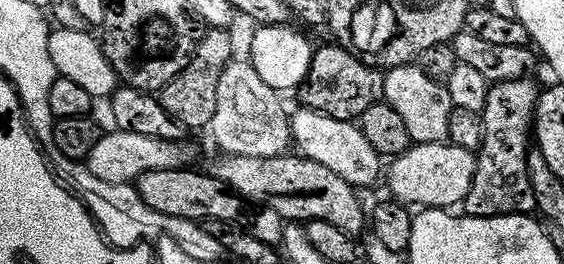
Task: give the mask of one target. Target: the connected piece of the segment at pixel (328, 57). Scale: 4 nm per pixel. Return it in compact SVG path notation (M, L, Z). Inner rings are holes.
M328 41L325 47L317 46L312 53L310 69L300 82L300 107L322 113L326 117L359 120L370 105L381 102L384 97L384 71L366 65L358 57L354 57L335 41Z

